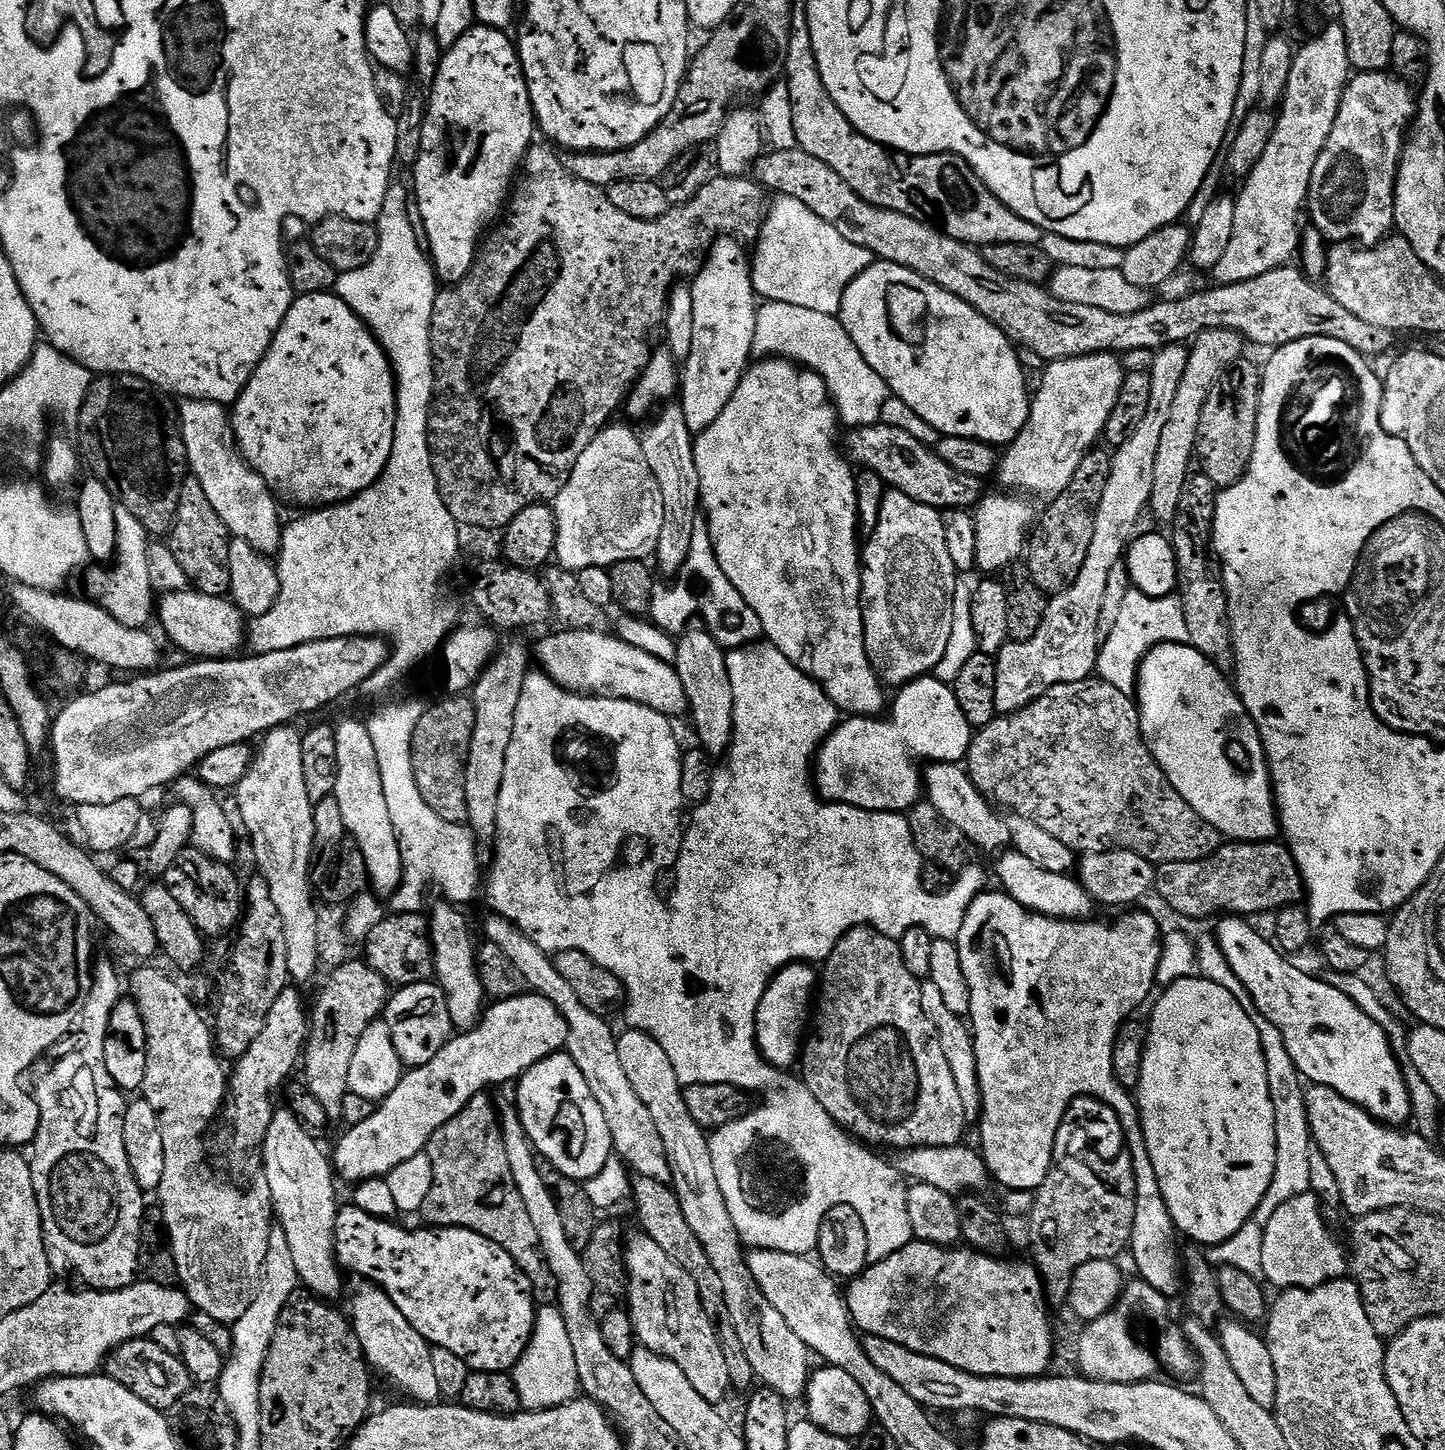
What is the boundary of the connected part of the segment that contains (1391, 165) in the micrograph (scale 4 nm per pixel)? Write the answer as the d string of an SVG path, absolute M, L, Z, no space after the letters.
M1356 72L1349 79L1344 88L1344 97L1338 110L1338 118L1334 118L1334 126L1330 130L1330 138L1326 138L1326 146L1318 154L1318 162L1314 162L1314 174L1308 183L1308 198L1306 201L1307 215L1312 215L1311 227L1317 228L1324 235L1325 241L1332 244L1350 244L1355 242L1360 246L1379 244L1396 227L1396 168L1400 164L1400 155L1404 149L1404 141L1410 131L1410 125L1416 119L1416 105L1418 96L1415 91L1411 92L1409 81L1400 79L1395 74L1382 72Z

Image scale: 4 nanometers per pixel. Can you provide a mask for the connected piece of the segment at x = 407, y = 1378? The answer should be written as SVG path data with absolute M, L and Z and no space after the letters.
M360 1282L356 1288L357 1296L352 1300L350 1319L352 1329L358 1334L358 1342L362 1342L362 1350L369 1365L377 1373L380 1372L388 1380L393 1380L407 1399L421 1404L434 1404L441 1399L438 1381L434 1375L434 1358L432 1348L427 1340L402 1318L402 1310L394 1306L394 1302L377 1284Z

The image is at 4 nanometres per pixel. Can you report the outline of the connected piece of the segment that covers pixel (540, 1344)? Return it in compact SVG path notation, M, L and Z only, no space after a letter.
M544 1306L537 1311L536 1329L510 1375L518 1390L521 1409L545 1412L547 1408L557 1408L577 1399L580 1392L578 1362L574 1362L574 1346L570 1346L570 1334L559 1307Z

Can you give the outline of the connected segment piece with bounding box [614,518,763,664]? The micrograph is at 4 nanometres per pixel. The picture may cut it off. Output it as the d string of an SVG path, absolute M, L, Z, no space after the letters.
M701 518L696 521L690 542L690 554L674 582L669 584L672 584L669 588L661 587L652 600L650 620L653 620L661 629L648 623L650 621L647 619L622 614L618 616L619 619L614 628L615 635L620 640L638 650L645 651L646 654L653 655L659 661L672 664L677 658L676 640L664 632L683 633L693 623L692 618L696 616L701 616L703 619L701 621L706 625L708 631L726 650L740 648L763 637L758 614L755 614L750 606L746 606L746 600L738 590L734 589L733 583L723 573L722 566L719 565L718 558L714 555L707 520Z

